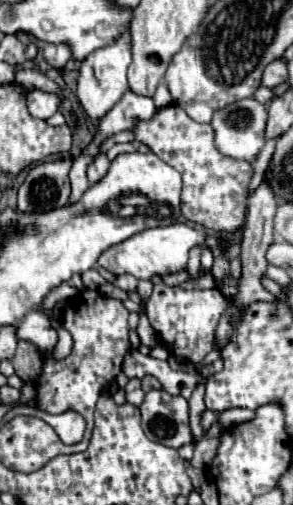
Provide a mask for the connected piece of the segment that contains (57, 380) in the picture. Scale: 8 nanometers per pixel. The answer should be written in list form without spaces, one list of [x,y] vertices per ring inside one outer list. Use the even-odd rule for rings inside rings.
[[[81,292],[77,294],[67,306],[65,306],[65,316],[63,316],[63,326],[71,332],[73,336],[73,350],[67,358],[63,360],[45,360],[41,376],[37,380],[37,408],[51,412],[51,414],[61,414],[67,410],[79,412],[85,422],[87,430],[81,442],[71,444],[71,446],[61,446],[49,450],[49,456],[59,456],[59,454],[73,454],[73,452],[83,452],[89,444],[91,430],[93,430],[93,410],[95,402],[101,396],[103,386],[115,380],[115,376],[121,372],[123,356],[131,348],[129,344],[129,310],[123,306],[121,300],[107,298],[101,292]]]

